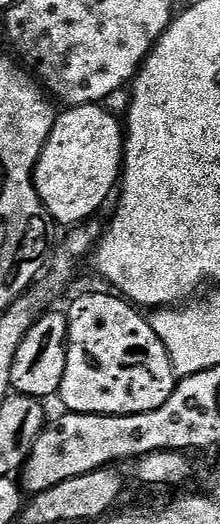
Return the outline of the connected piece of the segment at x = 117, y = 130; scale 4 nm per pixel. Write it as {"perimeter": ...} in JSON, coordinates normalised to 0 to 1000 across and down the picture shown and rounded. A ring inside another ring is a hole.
{"perimeter":[[[473,198],[336,200],[259,216],[259,233],[241,237],[232,258],[195,281],[195,296],[150,328],[150,347],[177,365],[177,380],[214,395],[223,412],[264,431],[345,433],[400,424],[477,391],[495,374],[518,374],[559,336],[568,305],[568,256],[545,229],[527,231],[477,210]]]}

